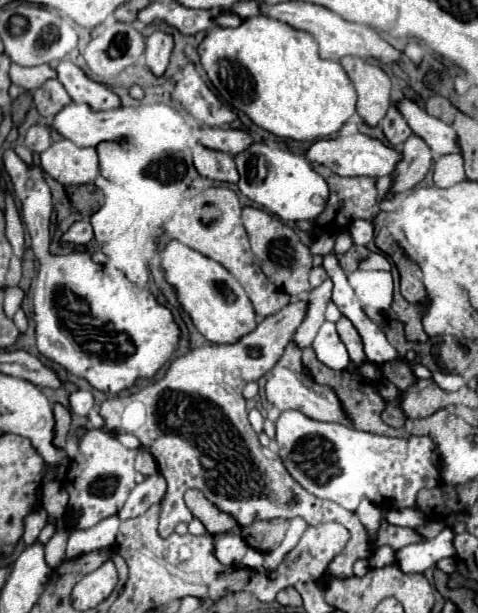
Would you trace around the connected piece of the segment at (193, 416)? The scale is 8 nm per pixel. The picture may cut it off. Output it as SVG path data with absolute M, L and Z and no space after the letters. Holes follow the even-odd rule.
M305 302L287 304L277 314L261 318L253 332L249 332L247 336L239 338L233 344L213 344L213 346L191 350L191 352L187 352L181 358L175 358L161 380L137 390L131 396L105 400L101 404L101 408L99 408L99 416L105 422L103 424L103 432L107 432L107 434L115 432L115 434L130 433L137 435L137 438L143 444L143 448L153 454L153 458L157 462L157 470L167 480L167 494L165 494L165 498L161 502L161 520L159 520L159 534L161 536L169 536L179 522L189 524L193 520L193 514L185 506L183 494L189 488L197 488L197 490L201 490L205 494L205 498L209 502L213 502L213 506L217 510L225 512L225 514L231 514L235 518L235 522L241 524L241 526L249 526L249 524L253 524L257 520L273 520L273 518L291 520L295 516L303 518L305 522L325 522L325 520L341 522L345 528L349 528L351 540L349 540L347 548L329 564L327 572L335 572L335 576L351 576L353 574L353 562L359 560L359 558L369 558L375 548L387 544L393 550L399 550L405 544L421 542L423 538L417 532L413 532L411 528L391 526L391 524L383 522L381 528L379 528L377 542L371 542L367 538L367 530L363 528L363 524L359 522L359 518L355 514L347 512L345 508L337 506L331 500L319 500L317 496L311 496L299 482L295 482L289 476L289 472L283 468L283 462L279 460L279 456L273 450L261 446L255 430L251 428L251 424L247 420L245 398L241 394L247 382L259 380L261 376L265 376L275 366L275 360L279 360L279 356L283 354L283 348L289 344L289 340L293 340L295 330L303 322L305 308L307 308ZM249 348L257 348L259 356L251 356ZM133 400L141 400L141 402L145 402L149 406L149 420L147 420L147 424L145 424L145 421L148 416L145 416L145 414L141 419L121 419L125 406L129 402L133 402Z

